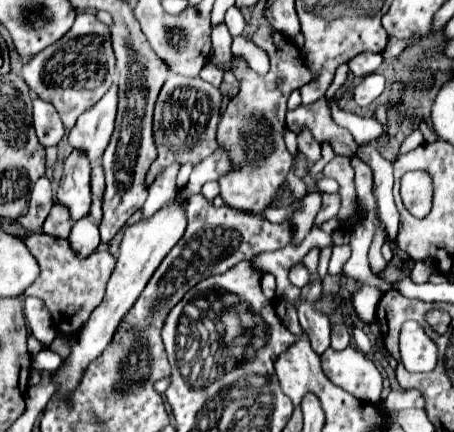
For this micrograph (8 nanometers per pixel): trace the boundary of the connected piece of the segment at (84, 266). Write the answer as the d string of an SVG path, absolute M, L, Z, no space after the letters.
M28 232L22 236L22 242L28 246L28 250L34 254L34 258L40 264L40 276L36 282L24 292L24 296L36 296L44 302L48 312L54 318L56 310L56 322L60 324L62 334L76 334L80 326L90 318L90 314L100 306L106 290L106 282L110 276L110 270L114 270L116 258L108 250L96 250L86 260L80 260L72 250L70 244L62 238L52 238L38 232Z

